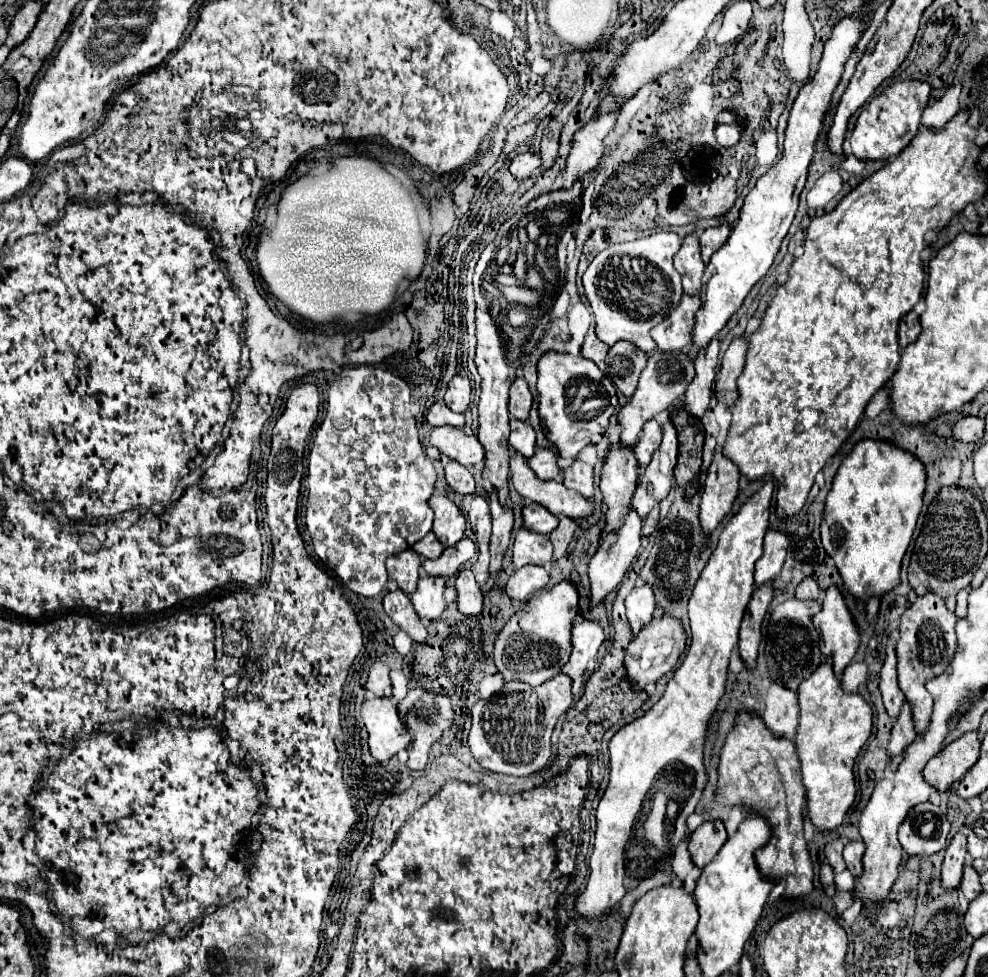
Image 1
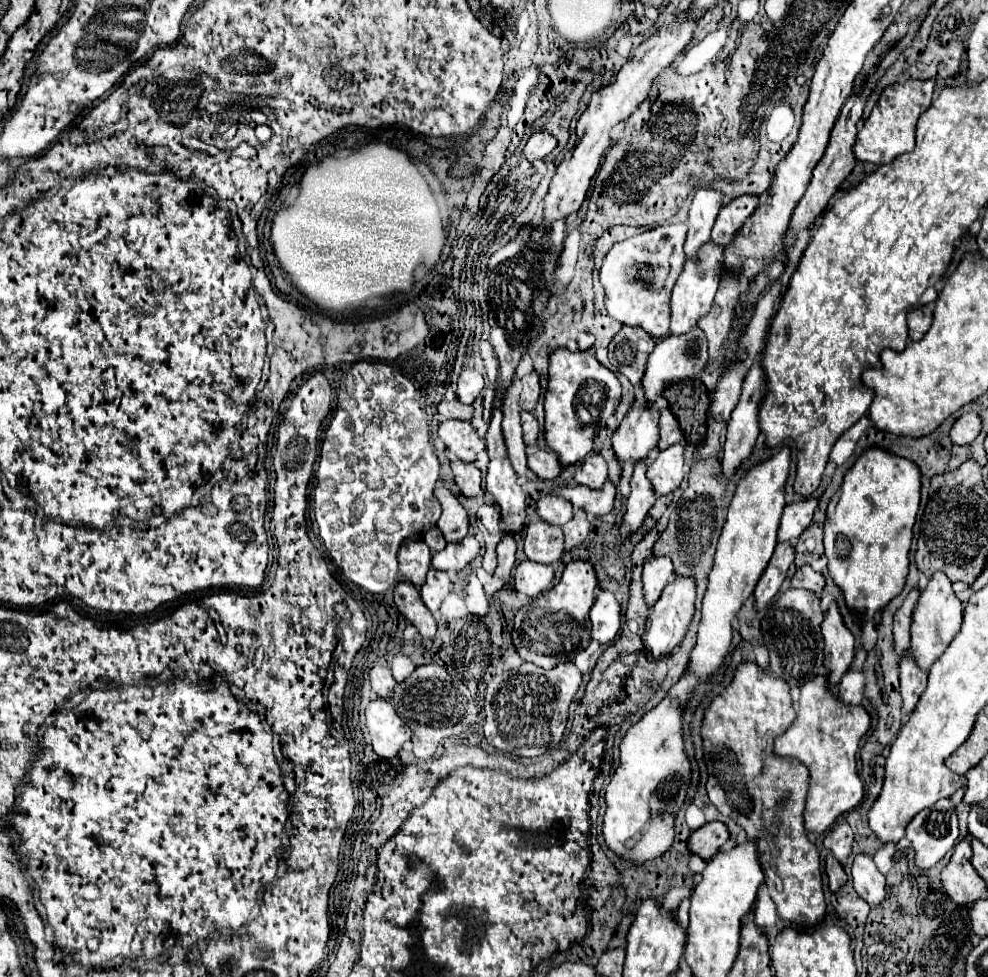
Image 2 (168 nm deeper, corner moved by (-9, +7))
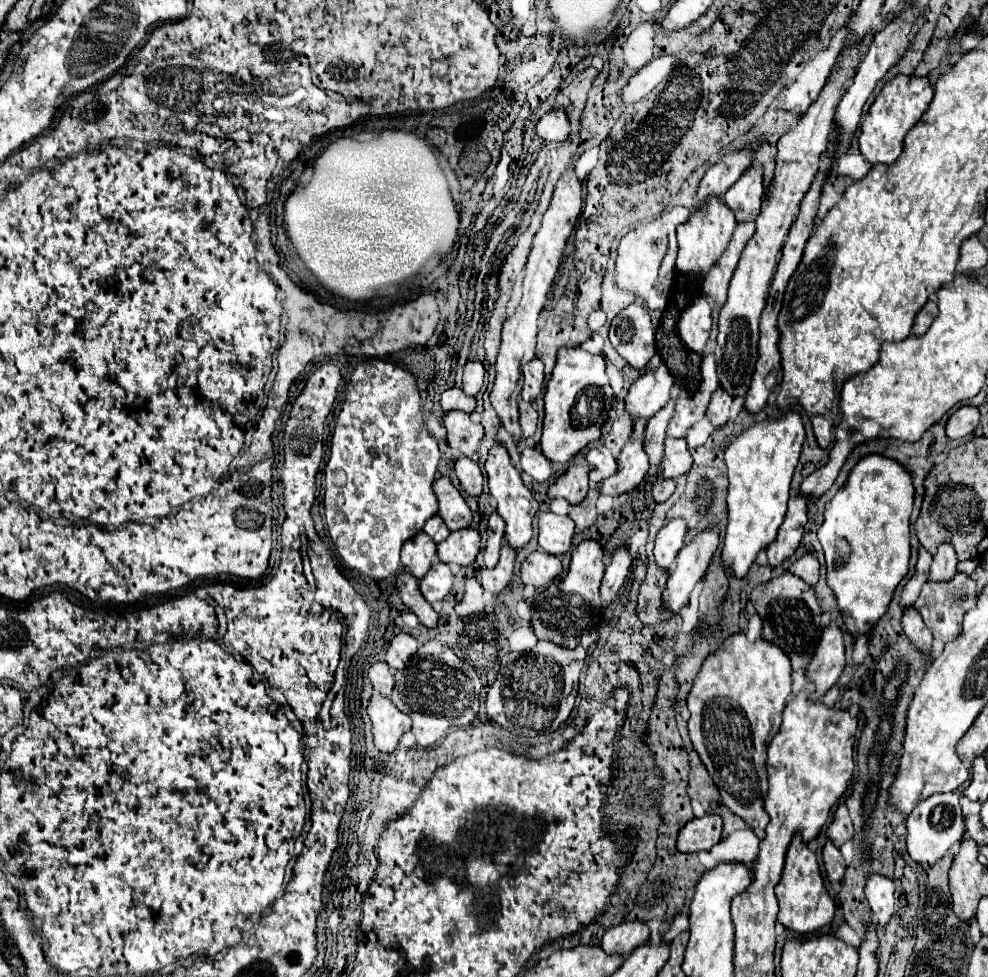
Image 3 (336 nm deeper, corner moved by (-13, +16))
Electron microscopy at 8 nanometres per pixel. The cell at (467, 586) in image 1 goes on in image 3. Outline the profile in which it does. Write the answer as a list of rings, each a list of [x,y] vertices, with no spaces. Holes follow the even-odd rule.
[[[477,580],[473,582],[467,582],[467,588],[465,588],[465,596],[463,600],[459,602],[457,606],[457,612],[459,614],[477,614],[483,610],[483,588]]]

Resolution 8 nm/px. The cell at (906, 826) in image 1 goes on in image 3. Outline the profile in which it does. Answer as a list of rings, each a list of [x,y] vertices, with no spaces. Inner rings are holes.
[[[933,794],[921,804],[907,818],[907,852],[917,864],[935,864],[951,846],[955,846],[965,832],[963,816],[959,808],[959,798],[951,794]]]

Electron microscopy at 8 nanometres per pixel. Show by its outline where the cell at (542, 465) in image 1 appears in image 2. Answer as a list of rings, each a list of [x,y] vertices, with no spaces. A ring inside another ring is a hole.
[[[555,349],[549,361],[549,385],[545,391],[545,441],[551,451],[533,449],[527,457],[527,467],[541,481],[551,481],[563,467],[581,461],[593,449],[597,431],[605,427],[607,417],[615,413],[615,407],[621,401],[621,383],[617,375],[603,367],[591,353]]]

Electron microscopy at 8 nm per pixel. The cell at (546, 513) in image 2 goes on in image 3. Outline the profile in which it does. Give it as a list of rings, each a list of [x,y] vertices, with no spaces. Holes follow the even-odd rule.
[[[577,458],[565,474],[557,478],[553,486],[549,486],[549,498],[565,498],[571,506],[579,504],[587,496],[587,462],[583,458]]]

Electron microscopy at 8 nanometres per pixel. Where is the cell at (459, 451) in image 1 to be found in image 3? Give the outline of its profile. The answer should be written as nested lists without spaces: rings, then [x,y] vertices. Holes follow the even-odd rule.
[[[451,410],[445,414],[443,424],[447,428],[447,442],[451,448],[457,448],[463,456],[473,456],[477,452],[479,440],[483,438],[483,426],[473,424],[467,412]]]

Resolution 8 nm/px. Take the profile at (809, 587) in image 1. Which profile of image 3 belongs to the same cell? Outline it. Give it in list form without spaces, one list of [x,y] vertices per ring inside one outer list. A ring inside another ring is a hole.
[[[805,554],[805,556],[801,556],[797,562],[791,564],[789,572],[795,574],[795,576],[799,576],[799,578],[803,578],[807,584],[815,586],[815,584],[819,582],[821,564],[819,564],[819,560],[817,560],[815,554]]]

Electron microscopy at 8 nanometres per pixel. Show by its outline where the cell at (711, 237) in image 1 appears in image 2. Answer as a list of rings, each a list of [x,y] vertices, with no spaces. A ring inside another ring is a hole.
[[[741,195],[737,199],[733,199],[731,203],[723,205],[719,211],[719,217],[715,221],[711,239],[717,245],[727,245],[727,241],[731,241],[731,237],[735,237],[739,227],[745,225],[747,217],[751,217],[751,213],[755,213],[757,207],[759,207],[757,195]]]

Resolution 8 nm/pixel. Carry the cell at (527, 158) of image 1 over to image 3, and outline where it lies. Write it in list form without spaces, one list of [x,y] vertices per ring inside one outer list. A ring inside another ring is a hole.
[[[553,110],[549,114],[545,114],[537,126],[535,126],[535,132],[541,140],[545,142],[561,142],[561,140],[567,140],[569,136],[569,120],[565,116],[563,110]]]

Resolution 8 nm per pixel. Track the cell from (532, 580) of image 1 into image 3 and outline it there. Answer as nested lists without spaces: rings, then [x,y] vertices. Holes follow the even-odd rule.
[[[537,550],[537,552],[531,552],[525,558],[525,562],[521,564],[521,580],[523,580],[523,584],[545,588],[557,580],[561,570],[563,570],[563,566],[561,566],[559,558],[547,554],[543,550]]]

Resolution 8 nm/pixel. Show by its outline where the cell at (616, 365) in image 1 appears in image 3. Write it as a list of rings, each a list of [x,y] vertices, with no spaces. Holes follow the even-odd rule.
[[[629,304],[611,322],[609,340],[613,348],[635,368],[643,366],[655,356],[655,330],[647,308],[641,304]]]

